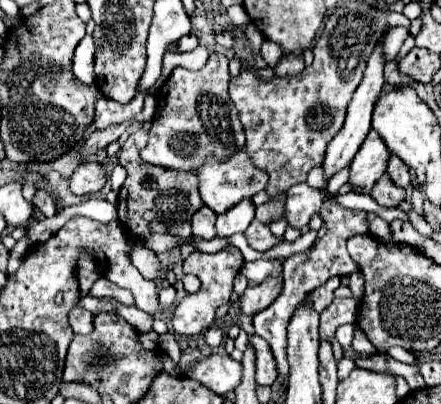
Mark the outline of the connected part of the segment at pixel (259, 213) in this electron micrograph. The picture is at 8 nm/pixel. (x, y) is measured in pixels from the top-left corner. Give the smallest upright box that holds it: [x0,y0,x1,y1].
[256,203,284,223]

